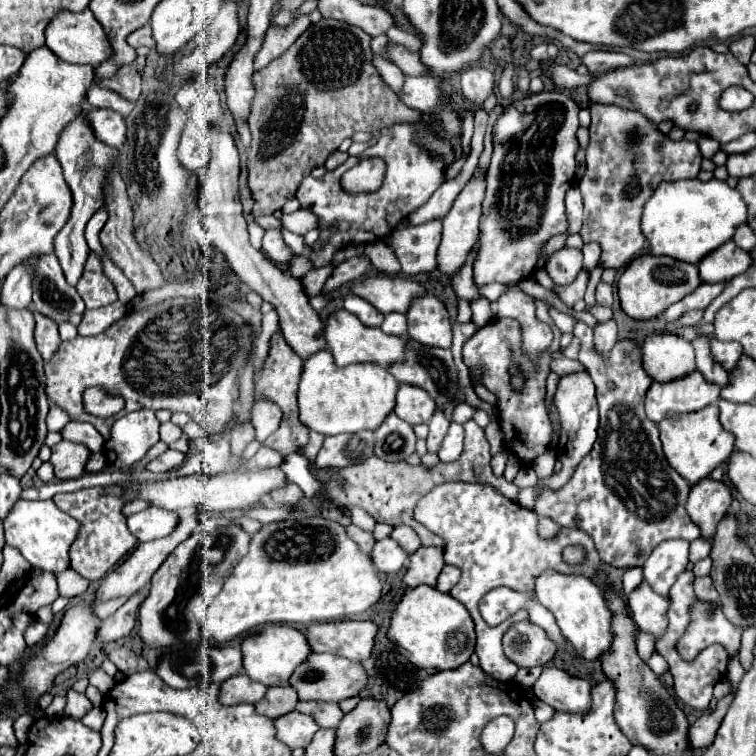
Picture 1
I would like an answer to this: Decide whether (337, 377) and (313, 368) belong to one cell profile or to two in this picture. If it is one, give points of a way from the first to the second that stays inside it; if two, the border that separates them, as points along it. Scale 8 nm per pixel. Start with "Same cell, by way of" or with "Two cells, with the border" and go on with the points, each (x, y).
Same cell, by way of (314, 374)

